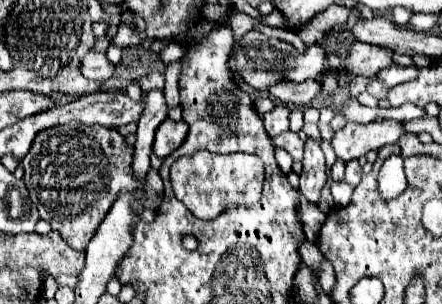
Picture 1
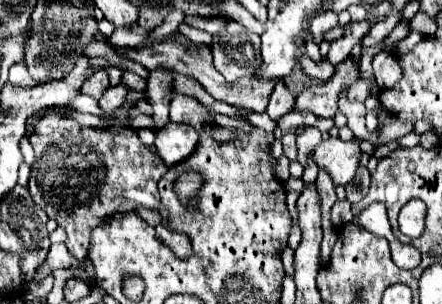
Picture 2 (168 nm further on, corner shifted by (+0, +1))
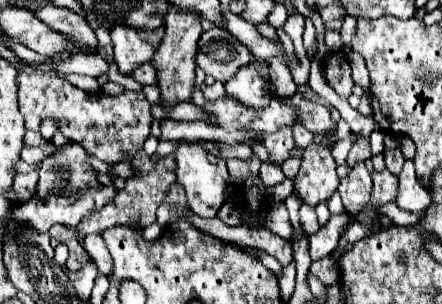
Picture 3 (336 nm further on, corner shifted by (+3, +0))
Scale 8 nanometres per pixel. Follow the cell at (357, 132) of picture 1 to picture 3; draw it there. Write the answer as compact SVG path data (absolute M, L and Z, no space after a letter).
M310 142L304 150L300 172L294 178L294 190L300 194L302 202L316 206L318 202L326 202L336 192L338 184L340 176L330 148L324 142Z

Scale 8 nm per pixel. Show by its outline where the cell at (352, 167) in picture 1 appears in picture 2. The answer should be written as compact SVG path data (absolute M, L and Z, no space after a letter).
M359 167L355 177L353 177L353 181L347 183L345 189L347 189L347 199L351 203L361 201L369 191L369 169L367 167Z

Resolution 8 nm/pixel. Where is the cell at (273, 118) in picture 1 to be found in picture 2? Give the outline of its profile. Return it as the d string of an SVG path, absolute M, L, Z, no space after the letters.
M277 81L275 83L275 89L271 93L269 107L267 107L269 117L277 121L281 115L285 115L285 113L291 111L291 105L295 105L295 93L289 91L283 81Z

